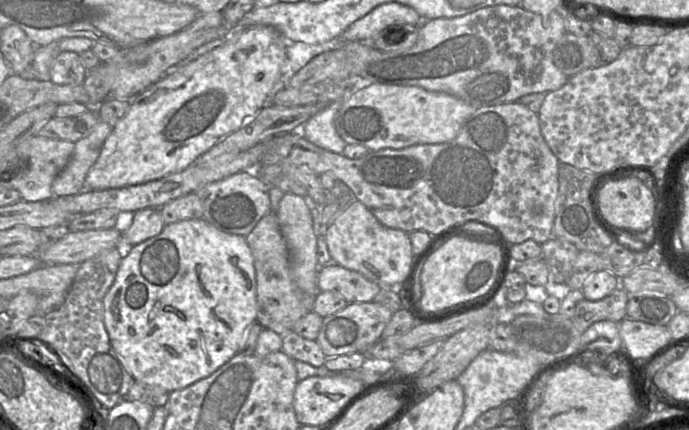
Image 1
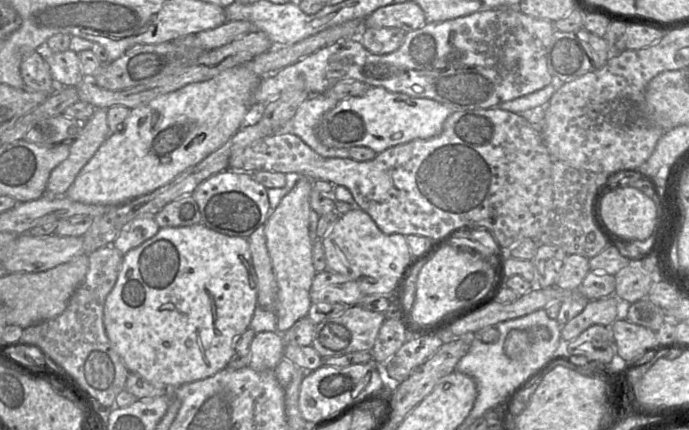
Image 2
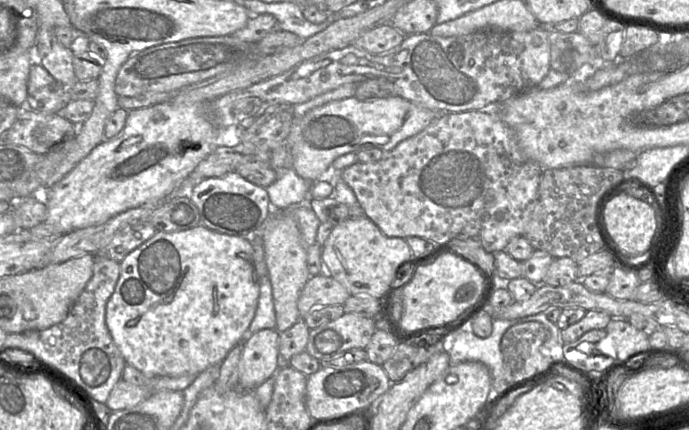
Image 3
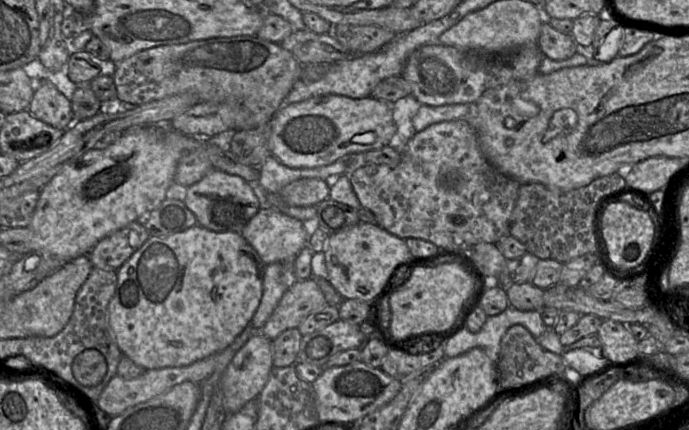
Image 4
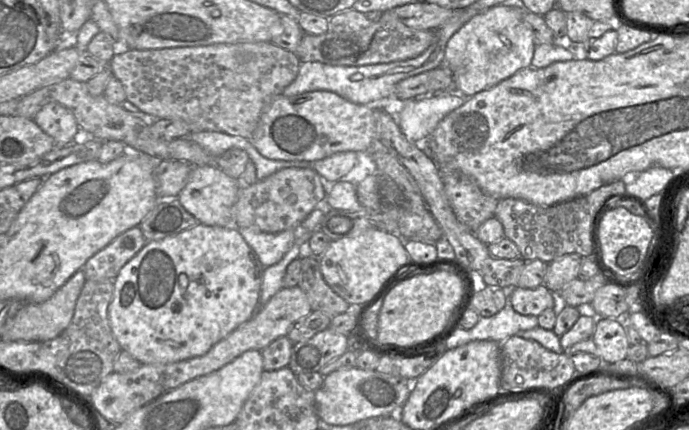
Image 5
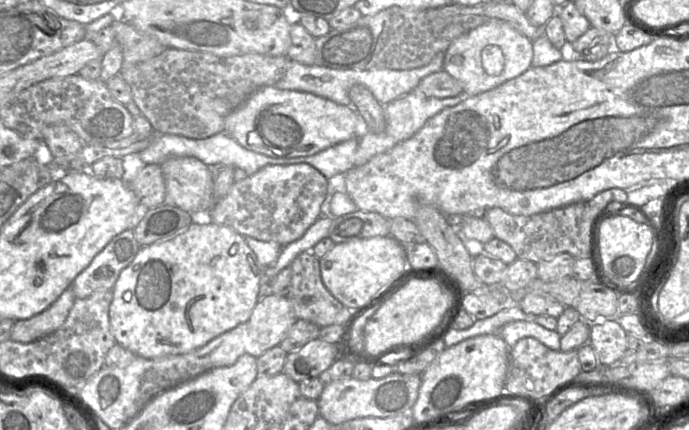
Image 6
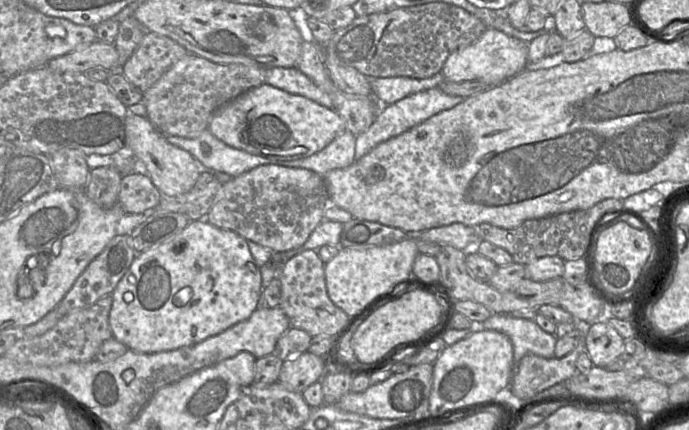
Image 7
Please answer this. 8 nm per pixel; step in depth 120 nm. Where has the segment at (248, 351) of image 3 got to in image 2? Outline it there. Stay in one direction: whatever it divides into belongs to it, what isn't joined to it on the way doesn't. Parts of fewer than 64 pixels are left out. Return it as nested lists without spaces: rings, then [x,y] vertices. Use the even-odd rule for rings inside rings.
[[[256,333],[250,346],[250,368],[256,371],[274,370],[282,358],[284,341],[281,333]]]

